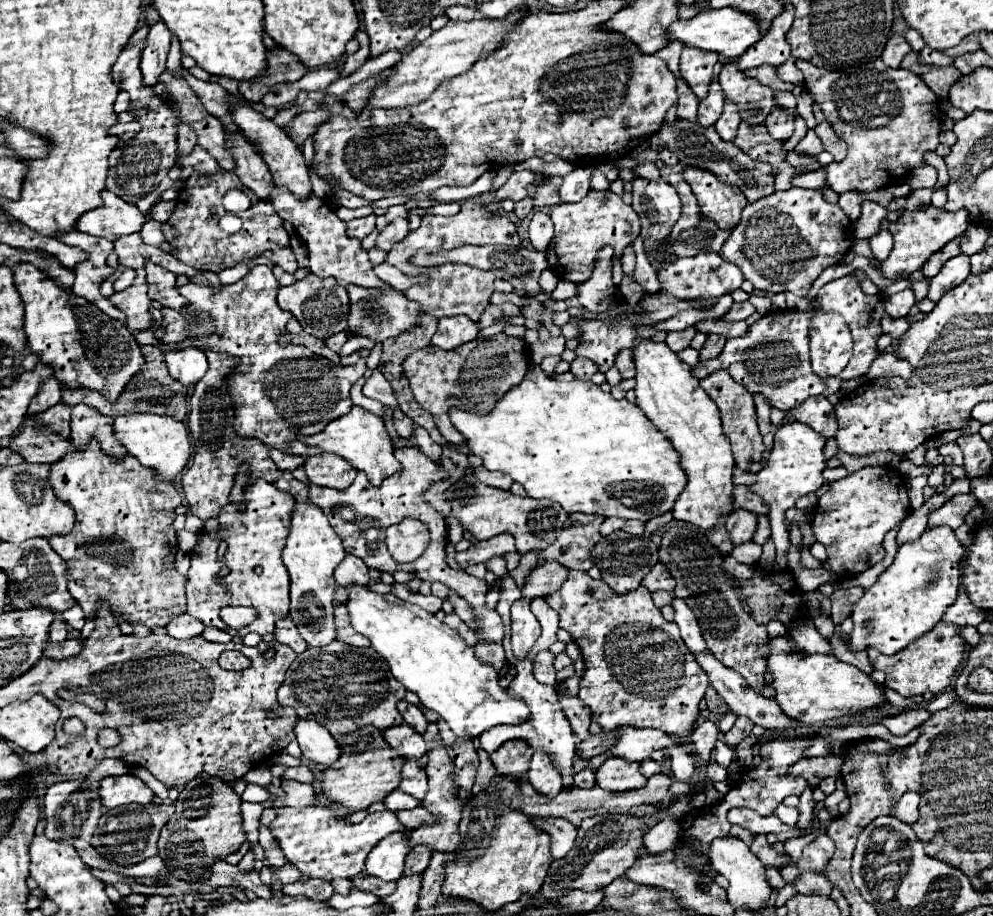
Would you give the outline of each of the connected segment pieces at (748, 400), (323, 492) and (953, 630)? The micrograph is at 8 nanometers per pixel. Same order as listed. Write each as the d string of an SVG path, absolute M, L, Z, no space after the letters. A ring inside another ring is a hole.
M719 370L711 376L707 376L705 380L701 380L703 390L709 394L711 400L715 400L719 414L721 414L721 422L723 422L723 434L729 438L731 442L731 450L735 456L735 464L743 470L749 472L749 464L751 462L759 462L761 454L765 450L763 442L761 442L761 434L757 428L757 414L755 414L755 402L753 396L739 386L725 370Z
M401 448L395 450L397 460L403 464L403 470L399 474L393 474L383 480L383 484L377 488L373 486L365 474L357 474L355 482L347 490L331 490L331 488L319 488L319 486L309 486L309 500L319 506L325 516L329 518L329 524L335 528L337 536L343 540L345 552L359 556L369 568L377 568L381 572L413 572L417 578L427 580L427 582L443 582L451 590L455 590L461 598L465 598L473 610L477 612L477 622L481 628L481 634L489 638L491 642L501 642L503 640L503 624L501 618L495 610L485 608L485 594L487 594L487 582L483 578L469 576L467 572L453 570L445 564L445 546L447 546L447 528L445 520L439 512L435 512L429 504L425 504L423 494L431 488L431 482L441 482L447 480L449 474L433 464L419 448ZM405 518L417 518L429 526L431 532L431 542L427 550L417 558L415 562L409 564L399 564L391 558L387 546L385 546L385 530L391 524L399 524Z
M939 622L933 630L929 630L927 634L923 634L921 638L911 642L905 650L893 654L893 656L885 656L875 648L867 648L867 654L869 654L869 660L875 666L875 670L887 672L885 686L899 692L901 696L905 696L905 698L923 696L925 692L939 694L951 684L951 678L965 656L965 640L959 636L957 624Z

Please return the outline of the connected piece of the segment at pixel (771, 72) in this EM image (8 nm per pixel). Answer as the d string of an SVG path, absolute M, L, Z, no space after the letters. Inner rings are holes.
M761 64L761 66L755 66L755 68L749 68L745 70L747 76L751 78L757 78L763 86L769 86L773 90L783 90L783 92L791 92L795 86L793 84L787 84L783 80L779 80L777 72L775 72L775 66L769 66L769 64Z

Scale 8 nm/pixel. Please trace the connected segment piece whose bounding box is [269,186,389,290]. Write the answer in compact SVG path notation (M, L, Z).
M275 186L271 194L271 204L275 206L277 214L291 222L305 242L309 250L309 260L311 260L311 272L317 274L319 278L335 278L343 288L353 284L361 288L375 288L375 290L385 290L389 288L381 278L375 276L373 266L367 258L367 252L361 248L361 240L349 238L347 236L347 224L337 218L337 214L329 208L329 204L317 196L311 196L309 200L297 200L293 194L289 194L285 188Z

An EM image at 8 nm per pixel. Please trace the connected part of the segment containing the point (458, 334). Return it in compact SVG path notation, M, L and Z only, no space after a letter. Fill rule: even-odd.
M467 316L441 318L431 344L439 346L443 350L451 350L451 348L457 348L469 340L475 340L477 334L479 334L479 324L469 320Z

